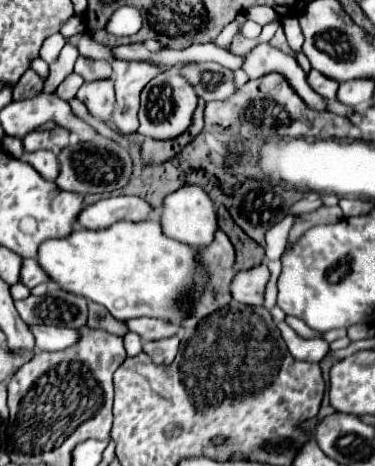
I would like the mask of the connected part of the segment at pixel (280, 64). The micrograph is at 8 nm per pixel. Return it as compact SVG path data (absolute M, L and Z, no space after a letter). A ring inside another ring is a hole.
M262 43L252 53L248 53L242 69L250 79L264 77L264 73L280 73L282 77L288 77L288 83L292 83L292 89L296 89L296 93L300 93L300 97L304 97L304 101L312 105L312 109L326 109L324 105L326 99L320 97L308 85L306 73L300 69L298 61L292 55L286 55L284 51L268 43Z

